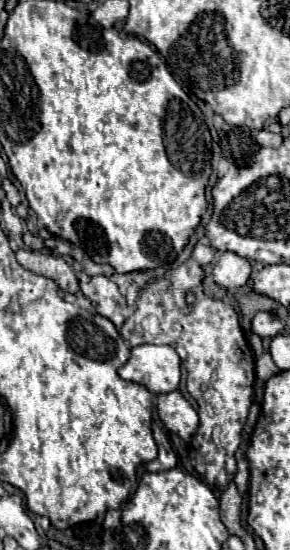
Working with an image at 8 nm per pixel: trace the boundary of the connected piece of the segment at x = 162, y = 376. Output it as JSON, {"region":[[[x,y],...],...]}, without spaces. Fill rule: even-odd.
{"region":[[[136,345],[130,359],[118,369],[126,381],[140,383],[152,393],[170,393],[178,389],[180,359],[170,345]]]}

